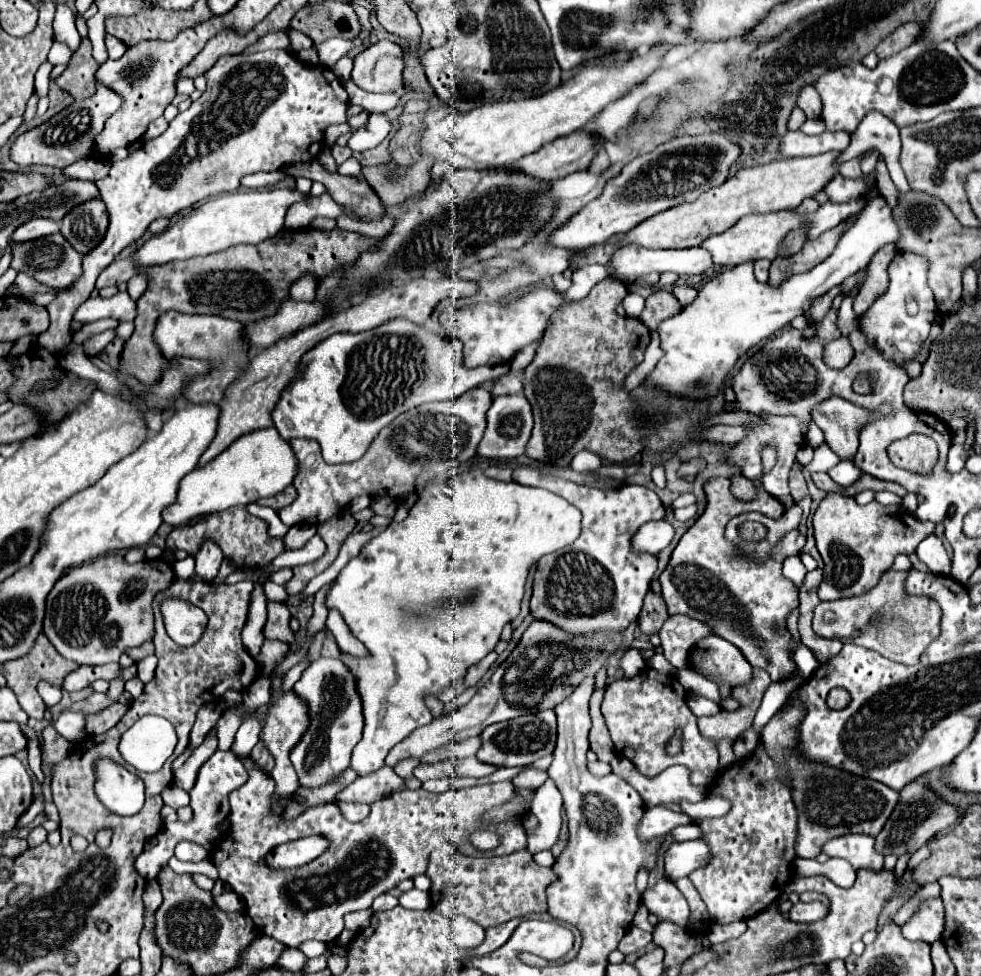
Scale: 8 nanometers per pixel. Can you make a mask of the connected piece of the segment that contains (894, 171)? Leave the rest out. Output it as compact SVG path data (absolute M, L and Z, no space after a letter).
M880 112L868 114L860 126L852 132L850 146L840 154L840 162L852 160L866 150L878 150L890 170L892 182L900 192L908 192L910 186L900 166L900 128Z

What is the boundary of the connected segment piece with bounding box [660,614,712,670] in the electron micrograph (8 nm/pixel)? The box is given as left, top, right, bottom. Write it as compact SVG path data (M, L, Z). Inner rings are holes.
M676 614L670 616L660 628L660 646L664 648L668 662L682 670L688 668L688 650L706 636L712 636L712 628L708 624Z

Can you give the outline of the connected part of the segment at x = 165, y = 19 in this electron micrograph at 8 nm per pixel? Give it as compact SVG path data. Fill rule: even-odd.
M206 4L194 6L190 12L168 14L166 10L144 10L140 14L122 18L108 18L106 32L120 38L126 46L136 46L144 40L172 40L184 28L208 20L212 14Z

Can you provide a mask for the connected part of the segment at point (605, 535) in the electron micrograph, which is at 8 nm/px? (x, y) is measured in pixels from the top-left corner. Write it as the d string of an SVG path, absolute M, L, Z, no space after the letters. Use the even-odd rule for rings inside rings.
M516 466L512 480L556 492L582 512L580 538L572 546L552 552L538 562L530 600L532 616L556 622L574 636L598 630L626 630L642 610L642 600L658 564L652 554L634 554L630 538L642 524L664 518L664 506L658 494L646 486L632 484L616 490L580 486L564 478L540 474L530 466Z

